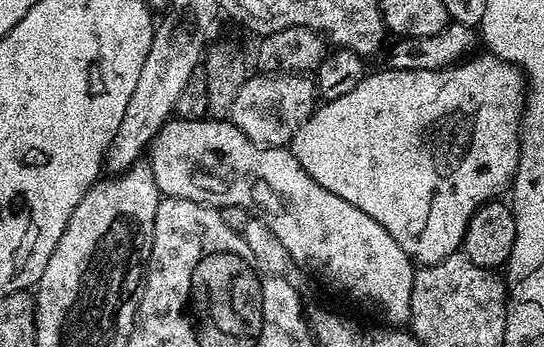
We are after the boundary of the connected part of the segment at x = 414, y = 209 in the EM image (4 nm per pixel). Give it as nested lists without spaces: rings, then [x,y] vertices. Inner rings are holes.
[[[490,52],[482,53],[476,53],[444,70],[413,71],[383,68],[376,74],[369,75],[368,78],[367,75],[360,77],[353,92],[345,92],[345,96],[324,101],[316,108],[304,126],[295,133],[293,139],[295,159],[301,164],[301,168],[305,168],[305,172],[309,172],[309,176],[313,176],[313,180],[317,180],[317,184],[341,196],[341,200],[361,208],[361,212],[377,220],[377,224],[381,224],[381,228],[385,228],[385,232],[389,232],[389,236],[393,236],[393,240],[401,244],[401,248],[410,258],[424,266],[437,264],[462,247],[467,225],[475,211],[486,202],[498,199],[502,195],[499,193],[503,189],[504,193],[512,185],[515,172],[519,169],[521,123],[525,113],[525,75],[512,62],[506,62],[504,58],[499,58]]]

